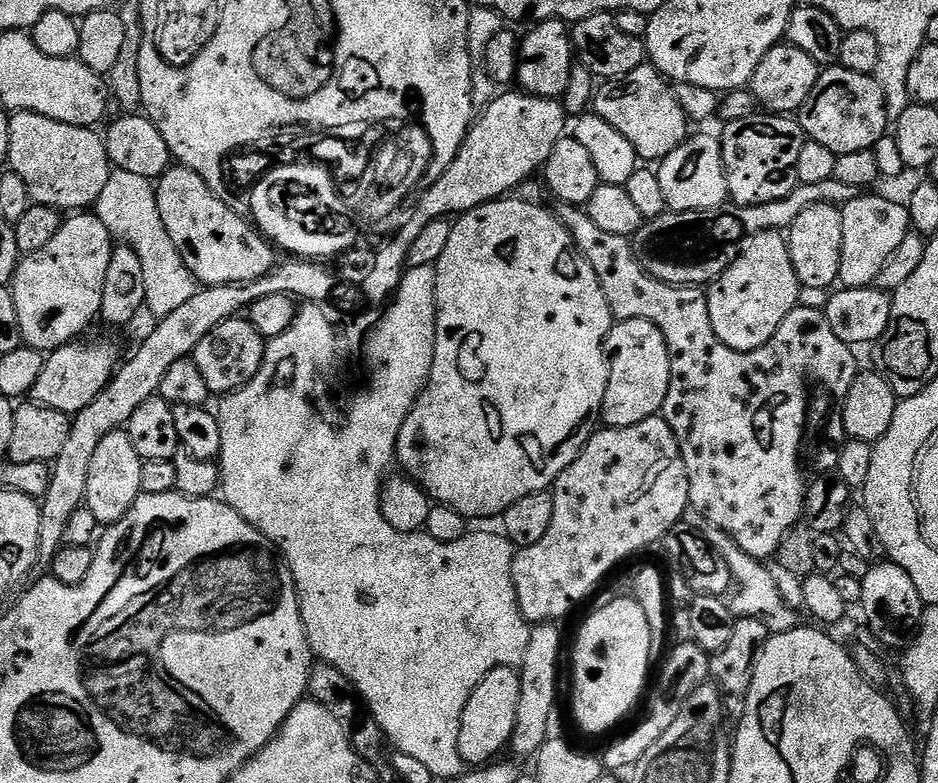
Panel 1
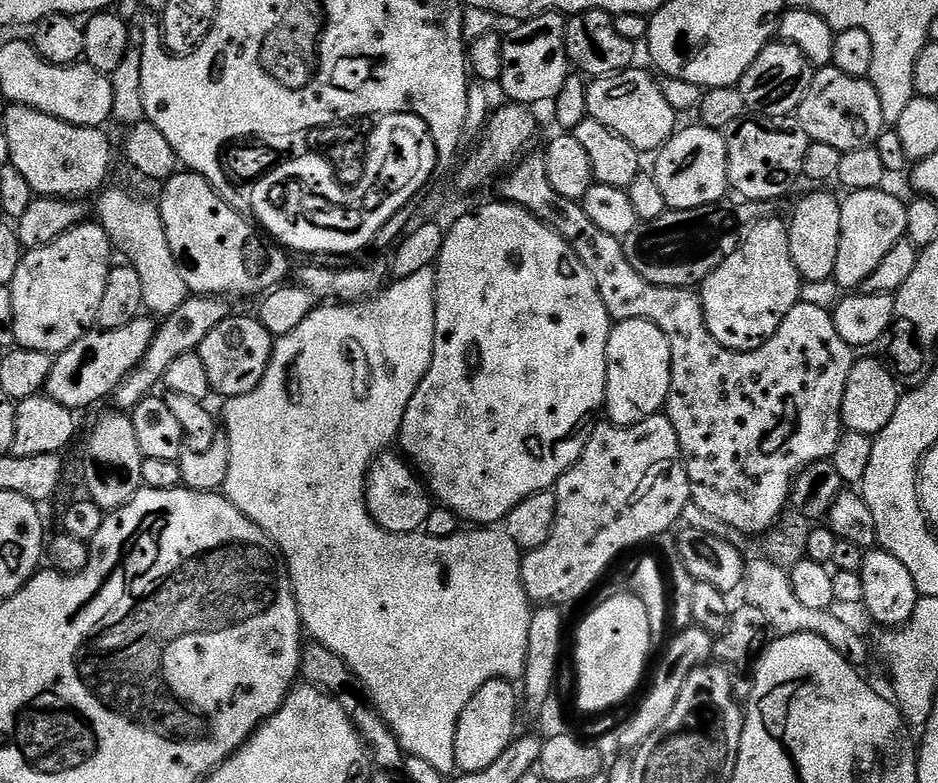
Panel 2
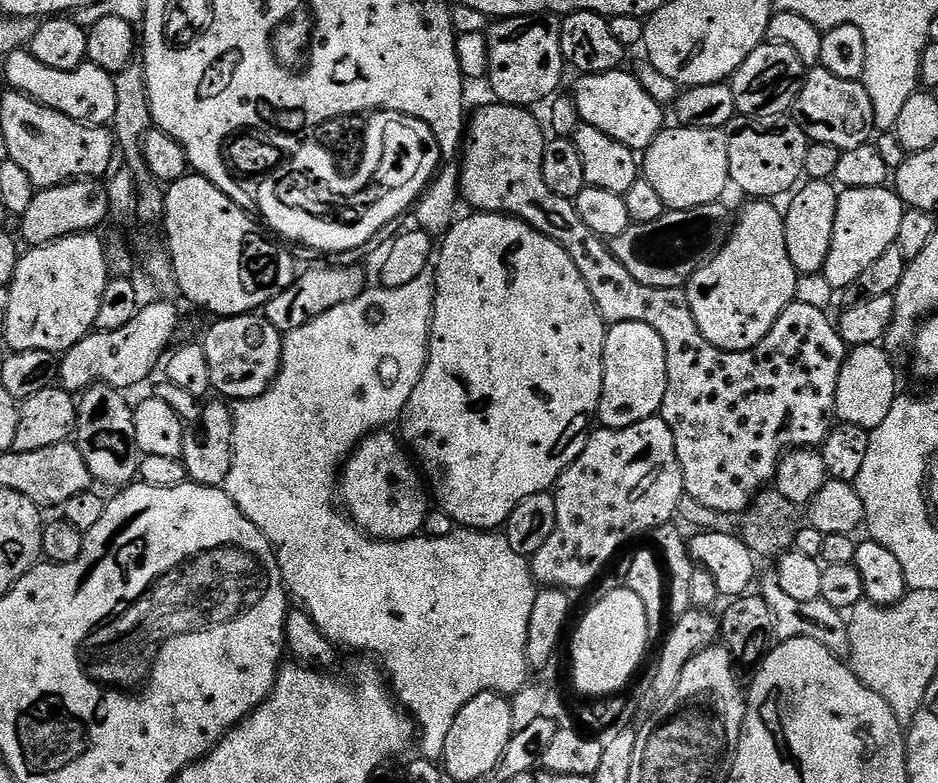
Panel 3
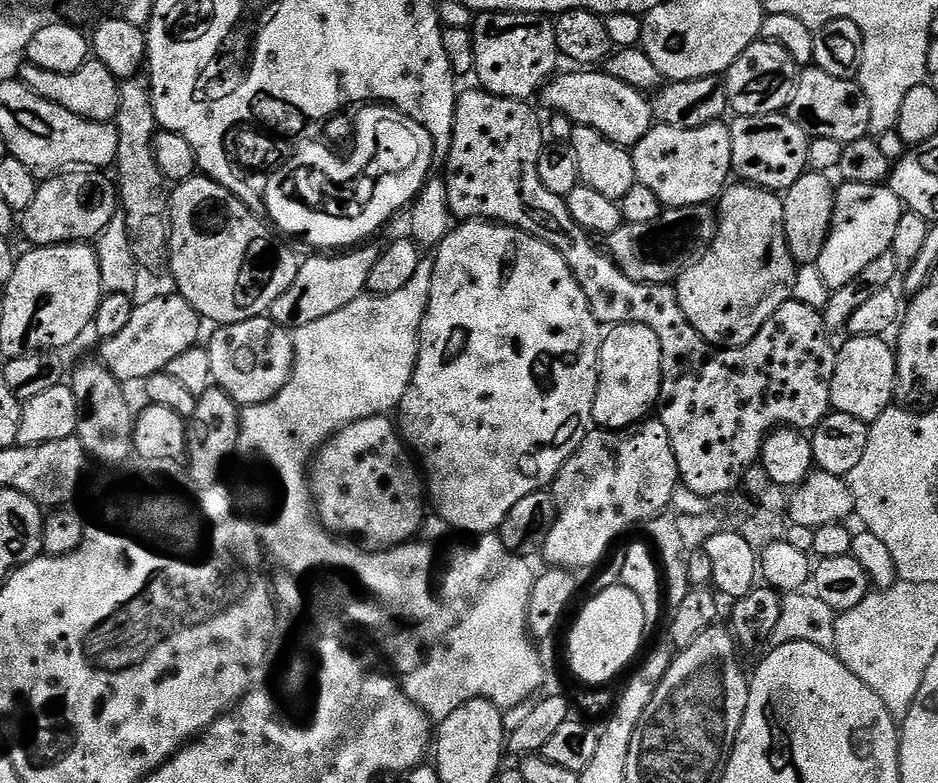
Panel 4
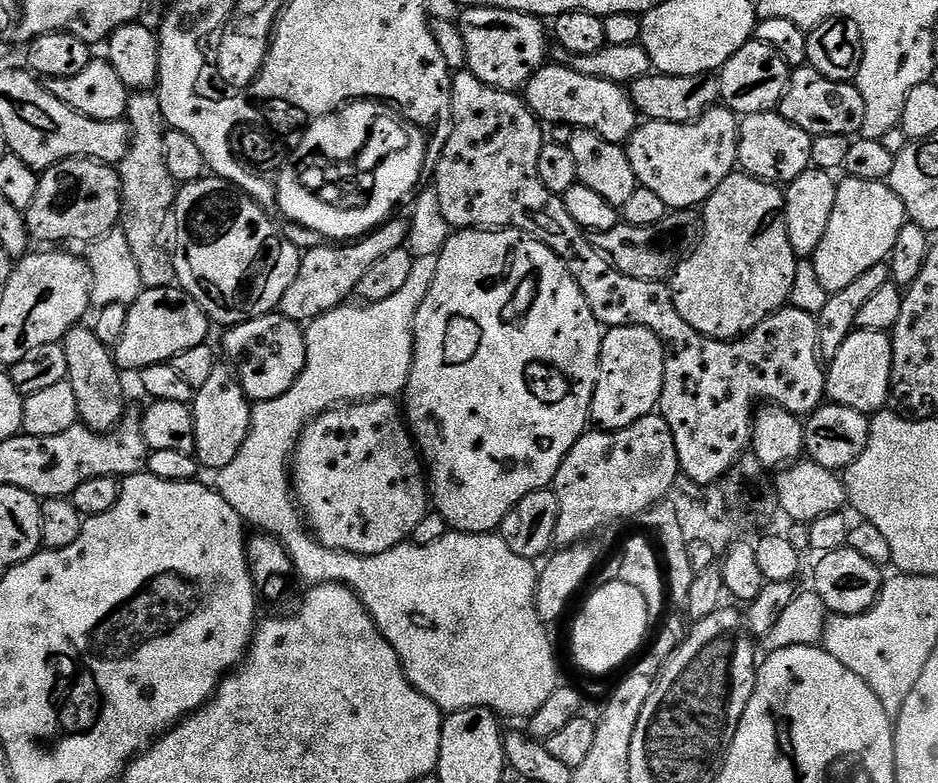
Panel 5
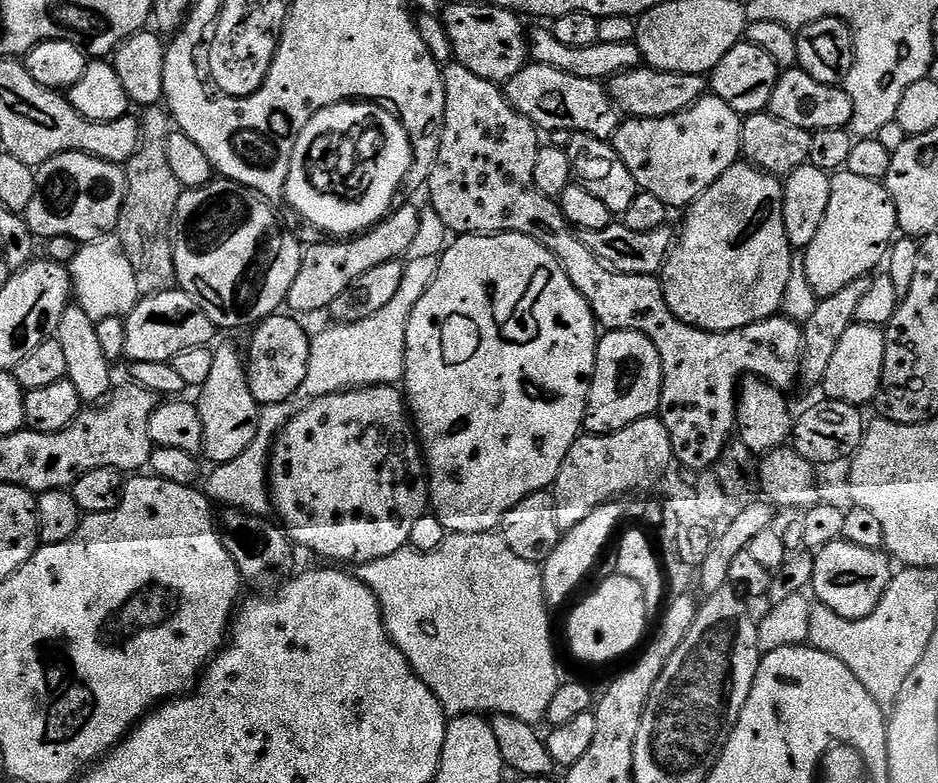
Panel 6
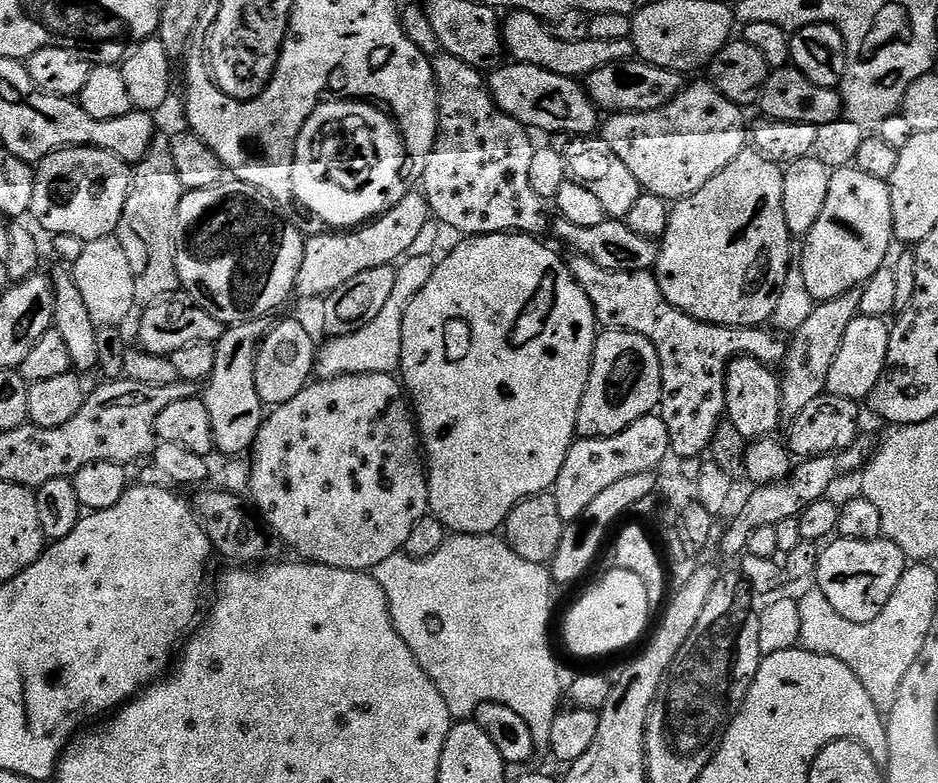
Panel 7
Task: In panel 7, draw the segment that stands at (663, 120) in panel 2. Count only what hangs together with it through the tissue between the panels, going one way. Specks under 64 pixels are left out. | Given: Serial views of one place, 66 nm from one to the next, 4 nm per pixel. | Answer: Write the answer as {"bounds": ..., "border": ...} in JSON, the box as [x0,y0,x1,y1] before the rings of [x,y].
{"bounds":[486,62,601,138],"border":[[[504,62],[493,67],[490,75],[486,80],[488,93],[507,116],[514,118],[524,128],[537,128],[545,134],[563,132],[576,138],[588,138],[595,133],[592,132],[595,128],[597,131],[601,127],[601,113],[580,80],[571,80],[562,74],[550,74],[550,70],[542,70],[538,66],[515,62]]]}

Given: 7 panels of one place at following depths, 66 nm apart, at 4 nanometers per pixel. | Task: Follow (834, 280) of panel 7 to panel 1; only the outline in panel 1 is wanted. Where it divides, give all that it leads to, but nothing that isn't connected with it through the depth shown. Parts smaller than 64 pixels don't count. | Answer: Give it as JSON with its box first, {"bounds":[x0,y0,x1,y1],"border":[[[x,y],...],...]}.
{"bounds":[839,194,910,288],"border":[[[862,194],[840,208],[842,214],[842,260],[839,283],[845,288],[866,288],[875,285],[879,271],[902,246],[908,237],[910,221],[908,209],[903,203],[895,204],[884,196]]]}

